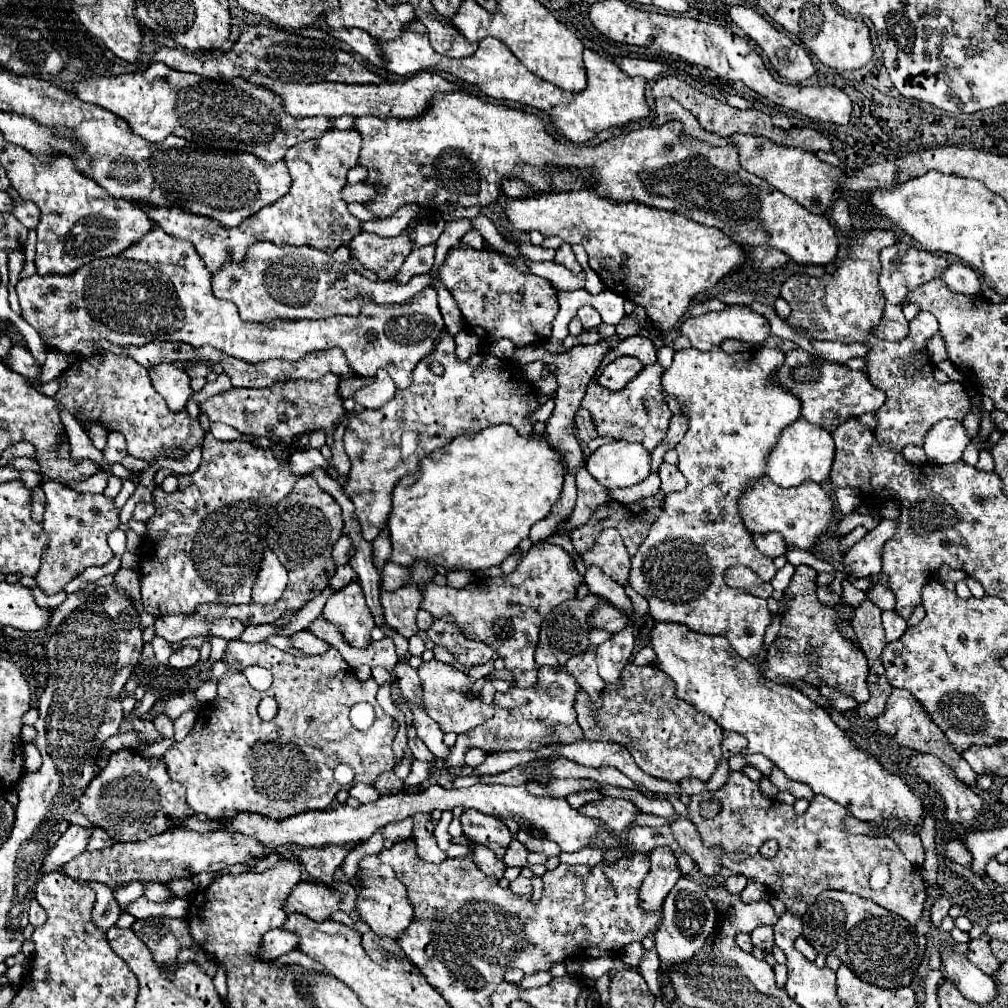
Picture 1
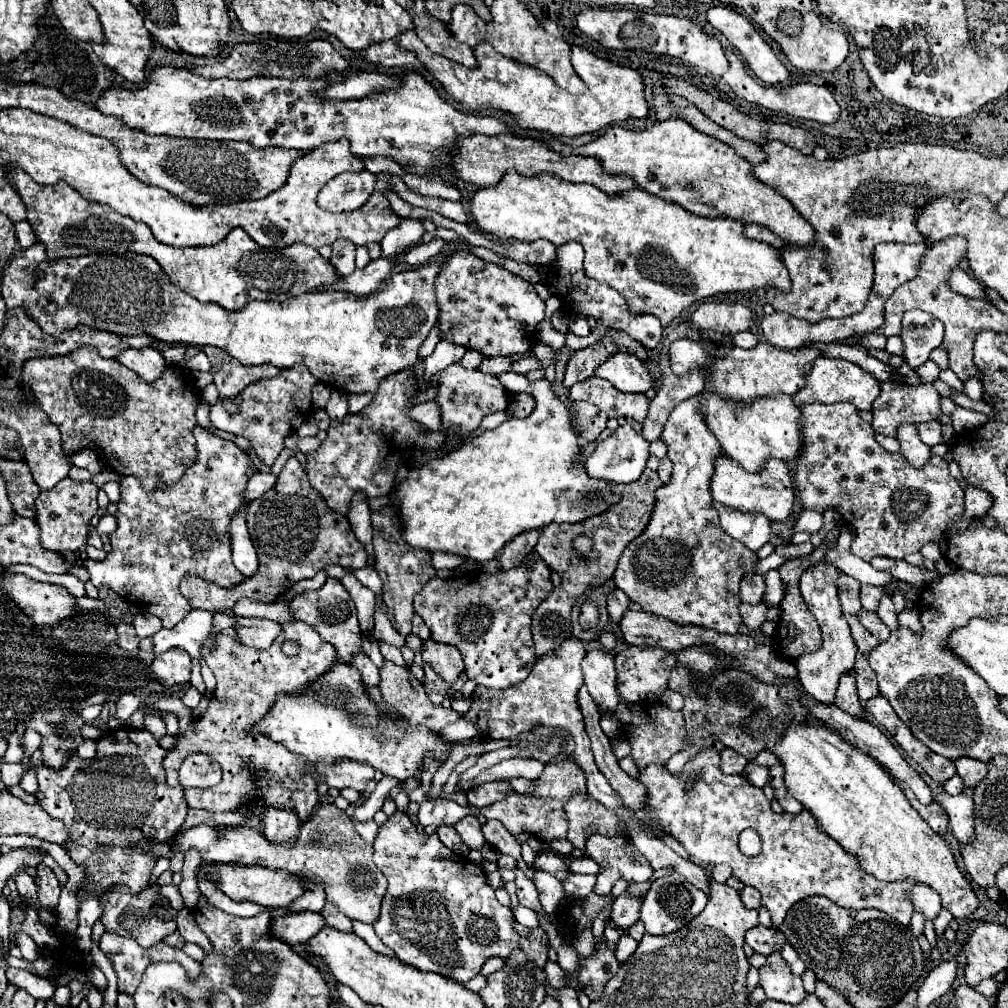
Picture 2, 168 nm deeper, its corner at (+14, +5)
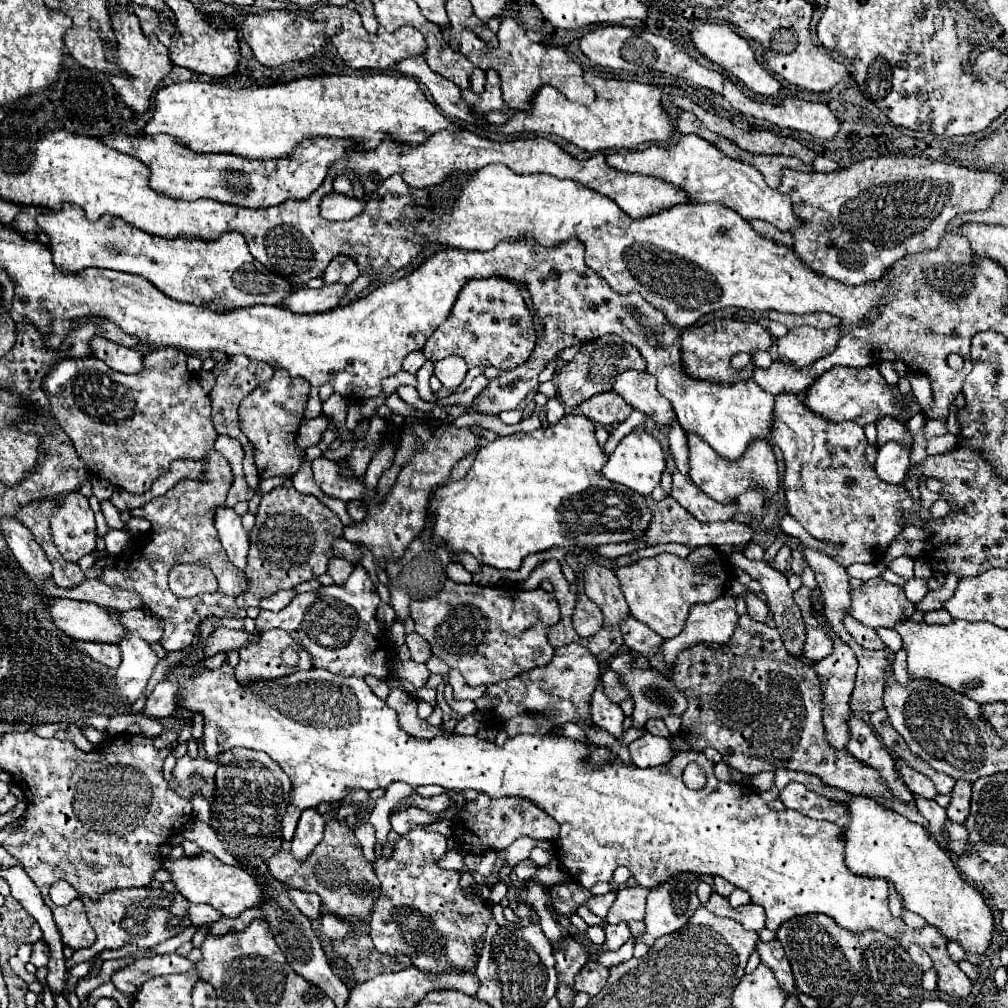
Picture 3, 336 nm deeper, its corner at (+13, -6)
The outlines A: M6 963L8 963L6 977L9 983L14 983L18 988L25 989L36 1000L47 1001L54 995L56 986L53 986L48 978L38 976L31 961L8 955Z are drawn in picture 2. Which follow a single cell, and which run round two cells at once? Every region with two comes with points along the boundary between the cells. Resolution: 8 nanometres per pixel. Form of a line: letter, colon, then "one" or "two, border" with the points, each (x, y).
A: two, border (8, 966), (24, 968), (35, 974)

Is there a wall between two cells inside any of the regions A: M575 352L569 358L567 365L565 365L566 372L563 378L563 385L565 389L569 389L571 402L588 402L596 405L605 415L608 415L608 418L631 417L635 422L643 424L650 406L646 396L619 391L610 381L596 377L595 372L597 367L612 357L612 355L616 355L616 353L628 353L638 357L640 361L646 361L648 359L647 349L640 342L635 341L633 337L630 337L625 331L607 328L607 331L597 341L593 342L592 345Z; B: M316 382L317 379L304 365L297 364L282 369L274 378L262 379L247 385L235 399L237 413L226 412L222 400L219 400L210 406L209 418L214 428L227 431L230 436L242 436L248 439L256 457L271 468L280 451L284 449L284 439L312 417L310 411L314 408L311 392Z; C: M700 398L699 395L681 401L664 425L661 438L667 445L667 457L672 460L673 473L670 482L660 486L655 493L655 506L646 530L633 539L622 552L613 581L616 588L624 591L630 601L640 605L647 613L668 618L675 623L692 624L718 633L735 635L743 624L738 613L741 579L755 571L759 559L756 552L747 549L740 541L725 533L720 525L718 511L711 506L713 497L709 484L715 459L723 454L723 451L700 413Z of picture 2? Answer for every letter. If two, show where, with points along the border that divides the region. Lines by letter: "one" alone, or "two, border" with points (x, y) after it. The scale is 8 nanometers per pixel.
A: two, border (594, 376), (576, 382), (568, 388)
B: one
C: one

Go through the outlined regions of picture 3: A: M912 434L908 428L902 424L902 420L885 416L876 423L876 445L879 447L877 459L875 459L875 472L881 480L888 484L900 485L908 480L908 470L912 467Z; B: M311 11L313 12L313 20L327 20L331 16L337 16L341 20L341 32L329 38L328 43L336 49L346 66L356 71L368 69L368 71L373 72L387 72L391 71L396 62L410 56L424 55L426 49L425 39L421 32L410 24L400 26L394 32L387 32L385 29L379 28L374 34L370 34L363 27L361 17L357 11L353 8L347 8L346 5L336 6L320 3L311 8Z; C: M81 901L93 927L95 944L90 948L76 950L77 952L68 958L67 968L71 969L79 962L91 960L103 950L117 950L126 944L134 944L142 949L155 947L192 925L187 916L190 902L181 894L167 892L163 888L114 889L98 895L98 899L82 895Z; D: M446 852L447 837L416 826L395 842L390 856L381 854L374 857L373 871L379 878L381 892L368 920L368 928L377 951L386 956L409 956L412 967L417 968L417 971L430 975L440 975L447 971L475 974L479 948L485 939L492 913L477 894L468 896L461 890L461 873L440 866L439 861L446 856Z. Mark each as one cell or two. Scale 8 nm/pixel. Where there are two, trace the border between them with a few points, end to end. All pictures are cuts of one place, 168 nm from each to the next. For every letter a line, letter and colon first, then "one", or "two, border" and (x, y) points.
A: two, border (911, 445), (899, 440), (890, 440), (879, 447)
B: one
C: one
D: one

